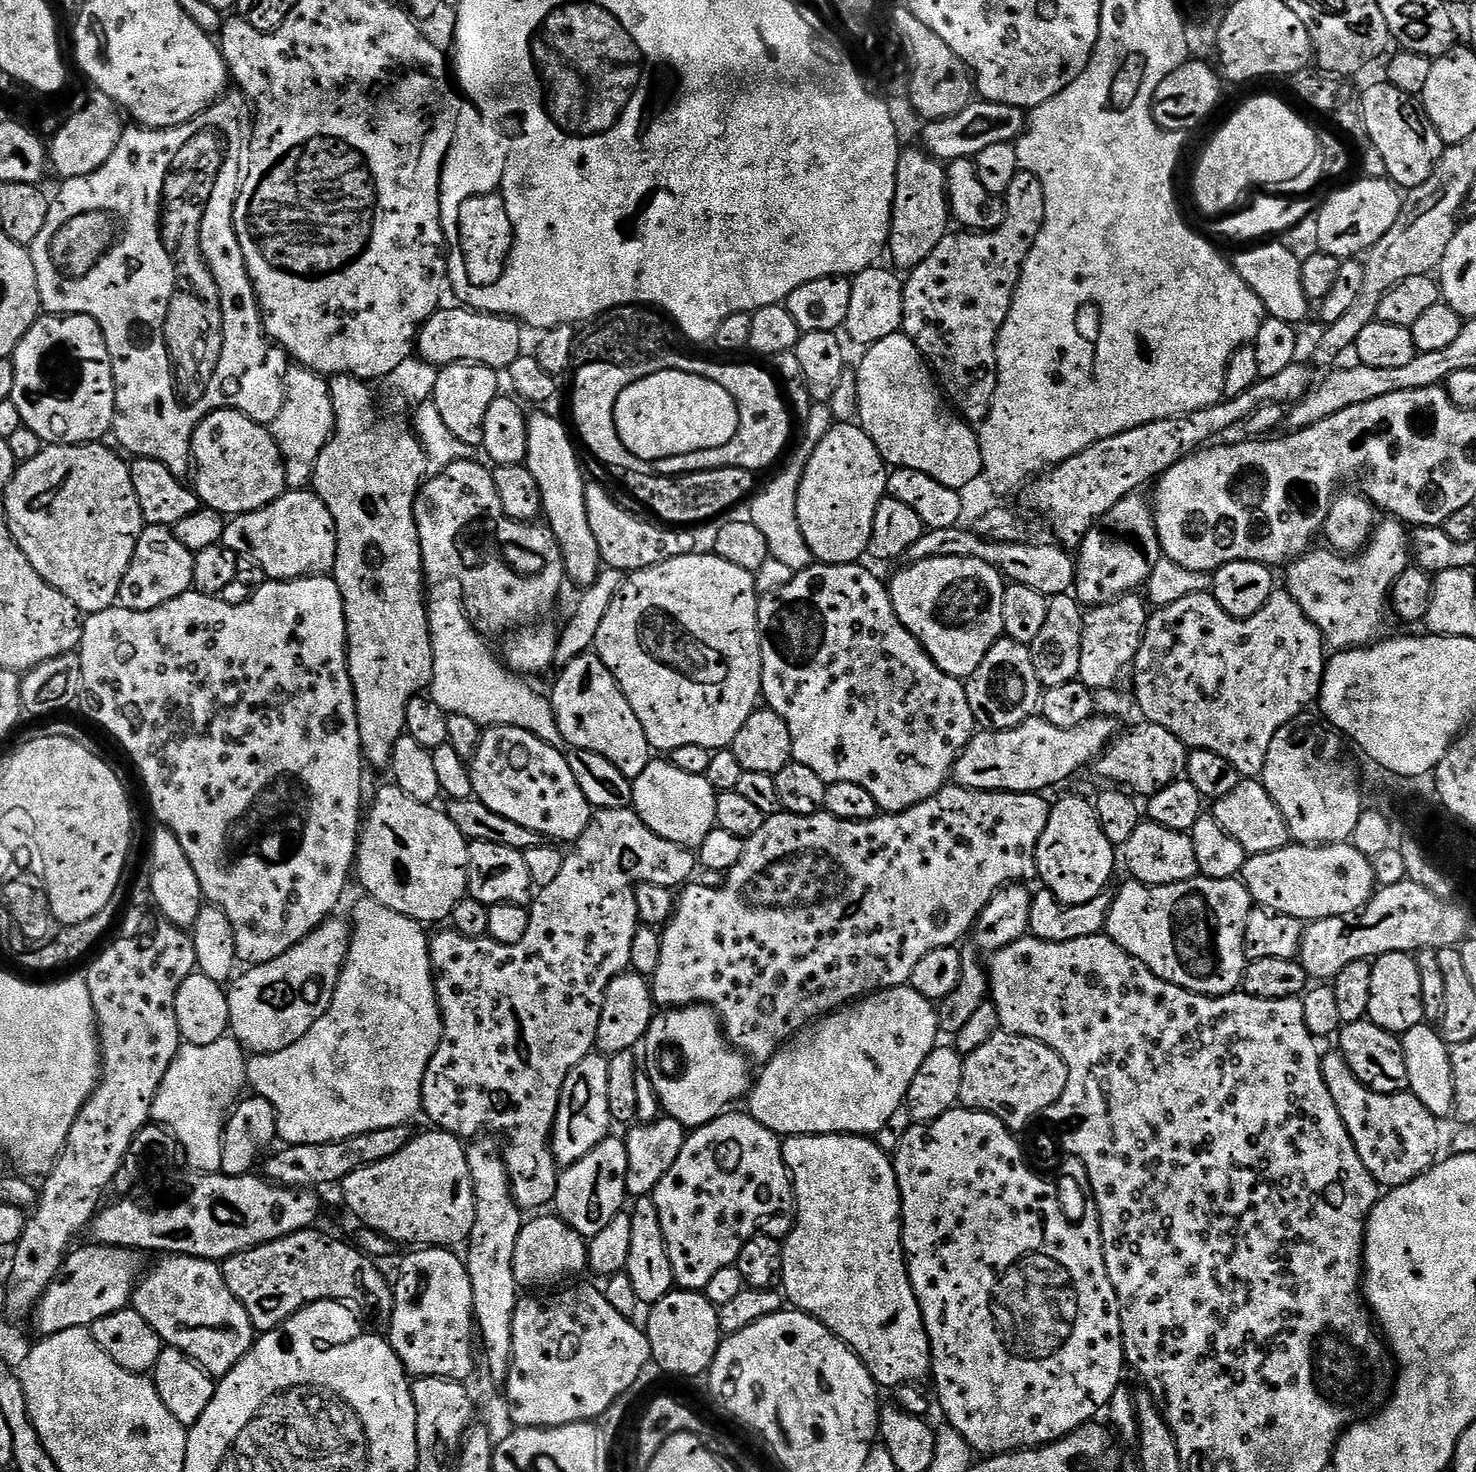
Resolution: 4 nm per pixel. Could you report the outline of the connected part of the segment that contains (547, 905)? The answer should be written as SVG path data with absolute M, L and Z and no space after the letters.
M602 808L593 811L592 820L586 826L585 833L575 842L571 850L572 853L569 851L565 855L558 878L554 878L550 886L539 889L535 893L530 905L530 926L526 929L522 942L503 944L488 936L479 936L471 940L466 934L457 932L451 926L445 927L445 932L433 931L428 942L428 953L432 959L432 980L436 983L436 1001L440 1007L440 1021L444 1023L444 1029L438 1050L430 1058L430 1066L426 1066L426 1074L422 1082L420 1103L423 1115L428 1115L436 1123L433 1125L439 1131L451 1132L454 1136L476 1138L489 1132L499 1137L504 1143L502 1148L504 1160L508 1164L508 1175L512 1178L512 1195L524 1210L528 1208L544 1210L547 1209L544 1208L547 1204L549 1207L555 1201L558 1165L552 1153L552 1127L558 1114L560 1095L570 1070L574 1070L574 1066L578 1066L578 1062L582 1062L582 1058L589 1056L596 1048L598 1022L602 1018L602 1002L610 982L621 972L629 971L632 963L630 946L634 946L634 934L640 924L636 886L657 884L663 888L676 890L687 885L698 872L698 856L693 849L684 848L680 844L654 834L654 830L650 830L650 826L646 826L646 822L642 822L642 818L632 808Z

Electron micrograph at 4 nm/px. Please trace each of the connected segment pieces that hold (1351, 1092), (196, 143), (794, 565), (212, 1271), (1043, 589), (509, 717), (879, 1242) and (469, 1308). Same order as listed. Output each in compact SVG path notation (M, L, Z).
M1336 1050L1323 1057L1322 1074L1326 1090L1330 1090L1330 1098L1334 1098L1334 1106L1338 1106L1338 1114L1342 1114L1342 1122L1358 1150L1358 1158L1362 1158L1377 1184L1388 1190L1397 1188L1418 1178L1437 1163L1441 1155L1441 1121L1432 1116L1411 1092L1378 1094L1370 1090L1358 1082L1354 1070L1350 1070Z
M225 95L193 120L176 128L125 127L120 133L114 152L98 170L70 178L59 186L60 193L51 197L46 223L38 238L30 246L34 274L38 278L38 298L41 309L53 316L89 316L98 322L106 338L106 350L110 354L114 386L116 387L116 417L111 435L121 444L125 453L142 460L162 462L170 474L184 478L193 471L192 436L196 428L211 412L229 408L246 414L254 422L271 426L282 412L284 401L284 379L290 367L290 357L283 348L272 343L264 331L260 305L256 303L256 291L248 277L246 262L242 258L242 246L238 246L238 234L234 230L234 206L236 193L240 191L242 175L242 153L246 148L246 136L240 133L239 116L246 108L243 95Z
M813 403L811 407L812 409L808 412L808 421L804 424L804 441L796 449L793 447L787 453L786 459L783 461L783 464L785 463L784 468L777 467L771 473L773 476L769 478L768 485L760 493L757 491L751 497L751 500L753 499L752 505L746 512L747 519L751 520L754 526L758 526L758 534L762 534L762 538L766 542L769 557L773 561L777 560L782 567L789 568L789 573L792 574L798 573L804 568L809 568L814 562L810 546L806 546L806 538L798 526L796 503L798 502L798 490L802 482L802 474L804 468L810 462L810 454L814 454L818 442L822 442L822 438L826 438L826 434L834 423L831 407L828 404Z
M165 1255L152 1268L143 1273L132 1294L131 1307L135 1308L146 1322L160 1335L161 1341L169 1348L177 1348L196 1361L209 1376L219 1378L228 1373L252 1349L256 1342L257 1331L252 1326L250 1314L234 1298L234 1294L226 1286L223 1267L215 1260L199 1260L196 1256Z
M930 528L910 546L907 559L929 560L930 558L978 558L1000 571L1000 575L1009 581L1030 586L1030 590L1038 590L1049 598L1063 596L1076 583L1076 562L1073 553L1059 543L1024 544L1025 542L998 542L989 540L976 533L975 530L954 528Z
M436 582L426 596L428 625L432 631L434 670L431 687L436 688L434 699L442 710L472 718L485 729L496 725L520 727L536 735L554 748L565 747L558 730L551 699L527 684L523 675L509 670L488 649L489 641L477 632L464 608L464 597L452 582Z
M789 1136L783 1141L784 1161L792 1174L792 1187L796 1194L796 1225L792 1227L783 1241L784 1257L782 1258L782 1291L787 1303L793 1309L813 1316L820 1324L825 1324L836 1337L855 1352L856 1357L866 1366L866 1370L881 1389L895 1390L902 1384L924 1382L929 1379L932 1370L932 1347L926 1334L922 1310L918 1298L912 1289L908 1277L908 1263L904 1261L904 1238L900 1218L900 1191L893 1157L876 1145L875 1139L867 1136Z
M420 1246L412 1252L400 1264L400 1273L394 1276L394 1310L392 1311L392 1322L387 1329L386 1336L392 1348L395 1349L404 1369L408 1371L409 1377L419 1378L422 1376L437 1376L443 1380L467 1381L467 1376L476 1368L476 1352L472 1349L472 1334L474 1338L474 1290L470 1286L470 1274L468 1265L463 1259L455 1256L452 1248L433 1248L431 1246Z

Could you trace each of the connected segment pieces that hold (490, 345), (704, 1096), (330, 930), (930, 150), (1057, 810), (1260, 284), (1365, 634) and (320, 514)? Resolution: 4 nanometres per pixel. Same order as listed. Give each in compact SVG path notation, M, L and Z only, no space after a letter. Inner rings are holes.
M441 306L436 309L416 335L414 345L419 359L442 369L451 364L481 364L487 368L506 370L522 354L521 325L510 316L495 316L492 312L473 312L471 308Z
M707 1004L670 1008L661 1013L653 1015L644 1035L642 1064L650 1082L654 1082L663 1115L677 1120L685 1130L695 1130L723 1116L747 1097L754 1083L754 1068L752 1072L749 1057L728 1041L719 1016Z
M336 919L319 924L298 946L274 958L274 962L249 967L231 981L227 989L230 1032L249 1053L277 1052L294 1046L330 1010L350 939L349 921Z
M980 98L967 104L957 116L930 120L923 126L922 147L929 156L935 156L941 162L967 160L986 150L986 146L1010 144L1019 140L1026 127L1026 112L1018 106L1006 106Z
M1064 796L1052 804L1050 822L1042 830L1042 838L1036 851L1036 874L1047 891L1054 894L1057 902L1085 904L1094 898L1105 895L1108 883L1118 868L1118 852L1102 834L1098 822L1095 803L1091 799L1083 800L1080 796Z
M1260 242L1255 246L1248 246L1245 252L1240 252L1236 257L1231 257L1230 263L1235 268L1236 273L1242 278L1242 282L1246 282L1246 286L1250 286L1250 290L1254 290L1254 294L1258 294L1258 298L1262 302L1265 313L1273 320L1281 320L1282 322L1290 322L1291 324L1300 326L1308 316L1308 307L1310 301L1306 290L1302 290L1302 260L1298 255L1295 256L1290 249L1284 244L1268 244L1272 242Z
M1384 518L1376 525L1372 539L1361 552L1341 554L1327 546L1313 547L1287 565L1288 584L1286 590L1302 606L1302 614L1318 626L1320 635L1329 649L1343 650L1361 648L1374 644L1385 635L1384 623L1390 619L1390 597L1395 580L1410 566L1410 532L1401 521Z
M288 490L274 502L253 512L233 516L224 525L224 542L237 556L253 560L268 580L299 580L302 576L323 576L336 567L336 523L330 510L311 490Z

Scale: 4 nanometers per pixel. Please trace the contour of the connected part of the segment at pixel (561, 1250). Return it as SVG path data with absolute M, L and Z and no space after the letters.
M536 1214L533 1220L529 1219L523 1226L522 1230L518 1234L518 1242L514 1246L514 1278L516 1279L517 1285L524 1290L544 1290L547 1284L556 1284L559 1285L561 1282L559 1280L564 1280L567 1276L572 1276L575 1272L585 1271L588 1268L588 1245L586 1243L585 1237L581 1236L576 1229L572 1228L564 1220L561 1220L559 1215L551 1214L552 1216L544 1216L548 1214Z

